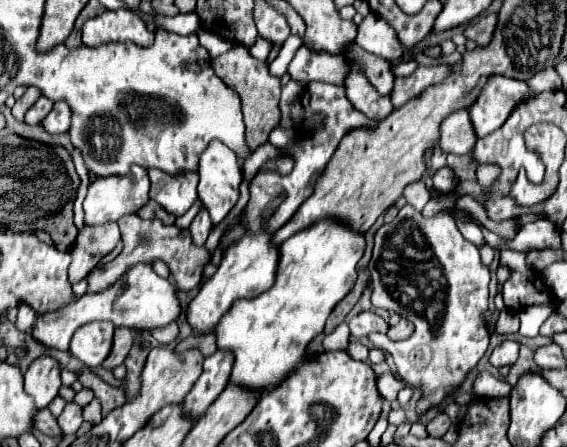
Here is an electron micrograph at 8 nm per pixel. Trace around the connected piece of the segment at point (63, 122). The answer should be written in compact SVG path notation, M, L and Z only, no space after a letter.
M65 100L55 102L53 110L47 114L47 118L41 124L45 126L45 130L53 128L53 132L67 132L71 126L71 114L73 112Z

